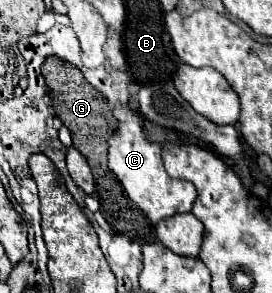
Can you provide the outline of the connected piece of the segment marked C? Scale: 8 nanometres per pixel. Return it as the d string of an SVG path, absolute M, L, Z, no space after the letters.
M123 106L117 108L113 114L119 120L119 128L109 138L109 168L123 184L127 196L139 206L139 210L145 212L151 224L157 224L159 220L179 212L191 212L191 206L197 198L195 186L187 180L173 180L167 176L161 162L161 146L145 140L139 112Z

